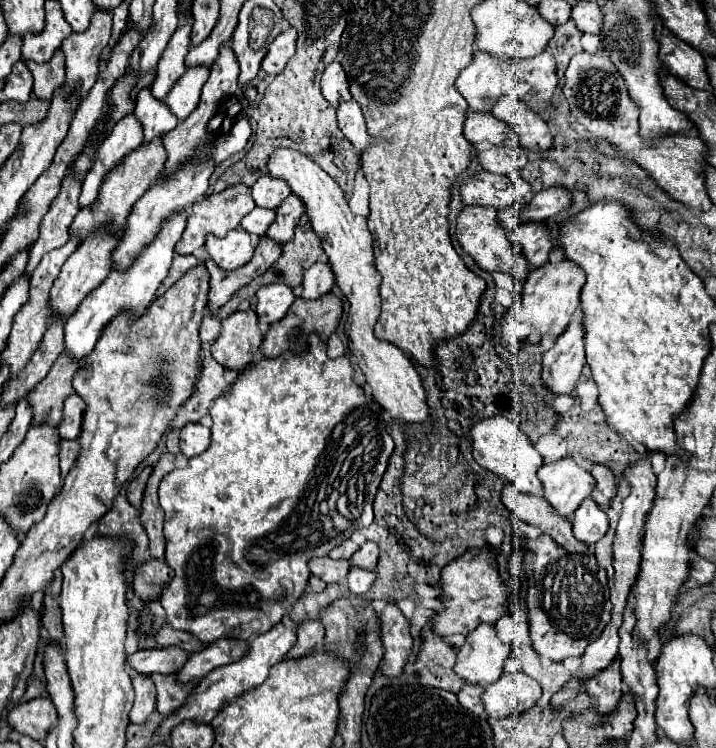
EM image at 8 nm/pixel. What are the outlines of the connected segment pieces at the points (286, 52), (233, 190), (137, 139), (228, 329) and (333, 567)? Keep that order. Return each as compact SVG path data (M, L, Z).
M287 29L283 33L279 33L271 45L269 51L265 55L265 59L261 61L261 69L269 75L279 75L285 67L285 63L289 61L289 57L293 57L295 53L295 37L297 31L295 29Z
M235 185L235 187L227 187L221 193L209 195L205 197L201 203L191 207L191 215L187 221L187 227L183 231L183 239L179 239L179 243L175 245L175 253L179 255L191 255L193 251L197 251L199 247L203 247L205 237L211 233L215 237L225 237L231 229L237 229L241 219L251 213L255 209L255 203L251 199L251 189L245 185Z
M133 113L115 123L111 133L99 145L97 159L83 179L83 191L79 197L81 207L87 207L97 199L105 173L109 173L127 153L137 149L141 143L143 143L143 127L139 127L139 121L135 119Z
M235 311L221 319L221 331L217 341L211 345L211 355L225 369L241 371L247 363L253 361L261 341L263 335L259 331L255 311Z
M319 557L309 561L309 569L313 575L321 577L325 583L341 583L345 581L349 573L349 561L347 559L331 559L331 557Z

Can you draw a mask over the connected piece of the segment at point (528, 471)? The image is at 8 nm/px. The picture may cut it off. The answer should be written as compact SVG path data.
M495 415L495 417L485 417L479 423L475 423L469 431L471 435L471 449L473 449L473 459L493 471L495 475L503 477L503 481L513 483L519 491L523 493L533 493L533 495L543 495L543 485L537 479L537 471L543 465L541 455L535 451L535 447L531 445L529 437L509 419Z

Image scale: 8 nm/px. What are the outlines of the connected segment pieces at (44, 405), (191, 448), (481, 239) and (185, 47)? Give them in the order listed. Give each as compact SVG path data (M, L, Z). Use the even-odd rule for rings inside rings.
M61 353L45 379L35 385L29 397L33 409L33 425L39 425L41 421L47 421L49 425L59 425L63 401L75 393L71 383L77 369L79 363L71 363L71 359Z
M187 423L181 429L179 437L179 449L185 457L195 457L201 455L209 447L209 429L203 427L201 423Z
M465 205L463 211L457 217L457 227L455 227L455 235L463 247L465 253L469 253L477 265L485 271L507 271L509 275L513 275L513 279L521 279L527 277L527 261L523 257L517 255L517 251L513 249L507 231L501 227L501 223L495 217L495 209L493 207L475 207L475 205Z
M185 23L175 31L171 37L171 43L167 43L167 51L163 51L159 63L157 63L157 73L155 73L155 83L151 85L151 91L157 99L163 99L169 89L173 87L175 79L185 73L185 55L189 51L189 35L191 35L191 23Z

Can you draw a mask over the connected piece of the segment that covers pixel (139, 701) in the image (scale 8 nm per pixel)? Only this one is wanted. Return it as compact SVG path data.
M137 673L133 677L135 687L135 703L131 709L131 723L143 723L155 711L155 685L151 683L149 675Z

